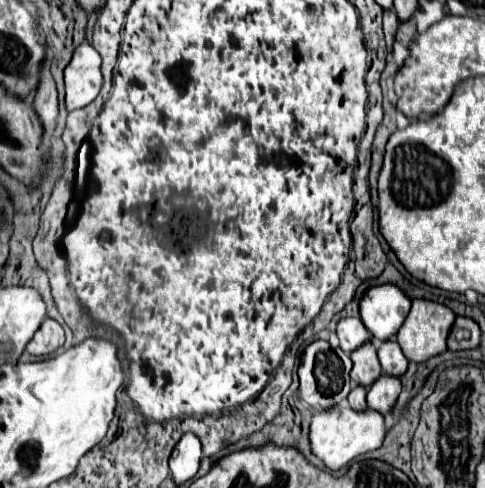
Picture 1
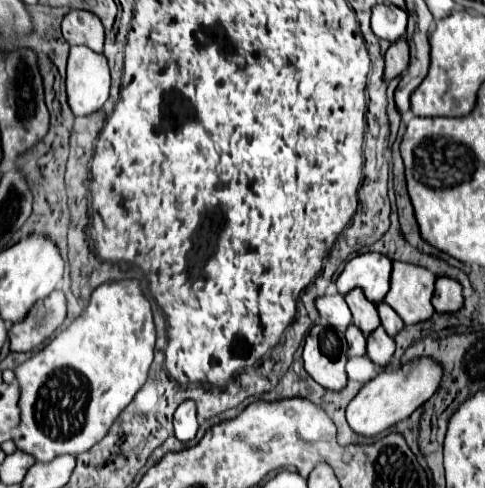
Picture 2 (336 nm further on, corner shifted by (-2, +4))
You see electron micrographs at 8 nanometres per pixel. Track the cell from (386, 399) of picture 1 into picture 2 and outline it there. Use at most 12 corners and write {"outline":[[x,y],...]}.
{"outline":[[383,327],[367,335],[367,357],[385,367],[395,341]]}

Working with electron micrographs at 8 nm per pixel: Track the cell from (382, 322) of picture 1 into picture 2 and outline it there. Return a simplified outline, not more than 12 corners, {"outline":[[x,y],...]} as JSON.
{"outline":[[353,257],[335,281],[341,295],[361,287],[379,303],[389,291],[391,259]]}

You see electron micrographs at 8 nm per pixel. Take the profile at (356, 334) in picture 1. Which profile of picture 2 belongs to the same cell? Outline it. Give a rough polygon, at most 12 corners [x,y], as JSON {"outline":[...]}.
{"outline":[[323,295],[315,307],[329,325],[345,331],[351,311],[343,295]]}

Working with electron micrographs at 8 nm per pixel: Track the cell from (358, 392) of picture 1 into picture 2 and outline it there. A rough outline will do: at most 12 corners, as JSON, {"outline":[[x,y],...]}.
{"outline":[[351,323],[345,331],[349,355],[365,355],[365,337]]}

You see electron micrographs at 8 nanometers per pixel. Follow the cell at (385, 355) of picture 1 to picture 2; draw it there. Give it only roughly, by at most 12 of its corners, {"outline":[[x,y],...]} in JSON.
{"outline":[[381,301],[377,305],[381,325],[393,337],[403,329],[403,319]]}

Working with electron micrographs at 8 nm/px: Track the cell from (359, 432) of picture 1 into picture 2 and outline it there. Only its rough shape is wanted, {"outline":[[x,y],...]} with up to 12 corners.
{"outline":[[417,357],[381,371],[347,407],[373,437],[407,419],[441,385],[443,365]]}

